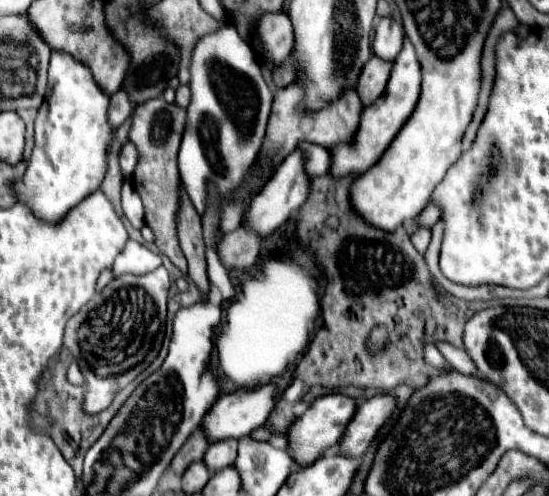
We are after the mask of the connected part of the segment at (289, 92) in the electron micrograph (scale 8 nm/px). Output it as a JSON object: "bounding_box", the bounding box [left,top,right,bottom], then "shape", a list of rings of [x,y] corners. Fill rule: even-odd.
{"bounding_box":[259,83,361,169],"shape":[[[291,83],[289,87],[281,89],[279,93],[275,93],[273,99],[273,109],[271,109],[271,117],[269,117],[269,125],[267,125],[267,135],[263,141],[263,147],[259,151],[259,161],[263,157],[271,159],[271,167],[269,169],[277,169],[283,159],[297,149],[299,143],[307,141],[307,143],[315,143],[325,147],[327,151],[331,151],[333,147],[341,145],[341,143],[353,143],[355,133],[359,129],[359,121],[361,121],[361,99],[357,95],[357,91],[345,93],[343,97],[339,97],[339,101],[335,101],[335,105],[329,105],[327,109],[319,111],[319,113],[295,113],[295,105],[299,103],[301,97],[301,89]]]}

